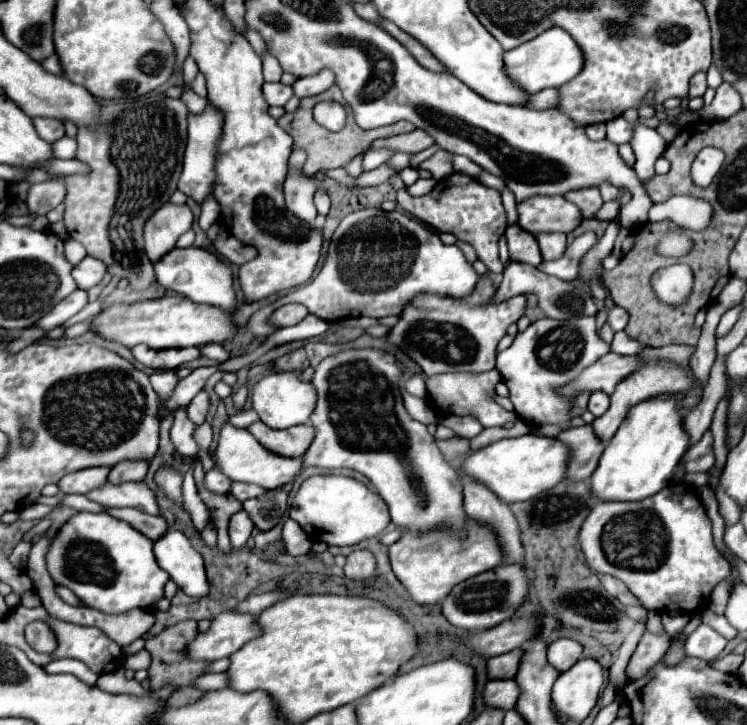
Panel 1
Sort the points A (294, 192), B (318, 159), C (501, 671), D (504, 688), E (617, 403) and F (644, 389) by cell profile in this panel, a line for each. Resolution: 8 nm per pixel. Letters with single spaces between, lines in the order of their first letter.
A
B
C
D
E F

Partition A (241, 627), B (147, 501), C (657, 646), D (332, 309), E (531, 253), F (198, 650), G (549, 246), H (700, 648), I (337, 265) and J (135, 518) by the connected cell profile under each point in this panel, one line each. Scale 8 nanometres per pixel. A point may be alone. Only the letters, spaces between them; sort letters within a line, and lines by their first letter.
A F
B
C
D I
E
G
H
J

